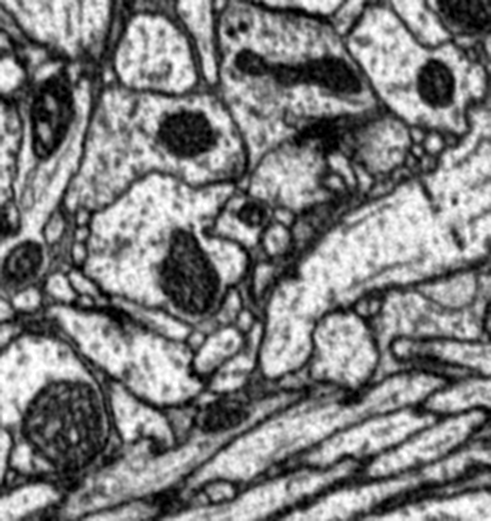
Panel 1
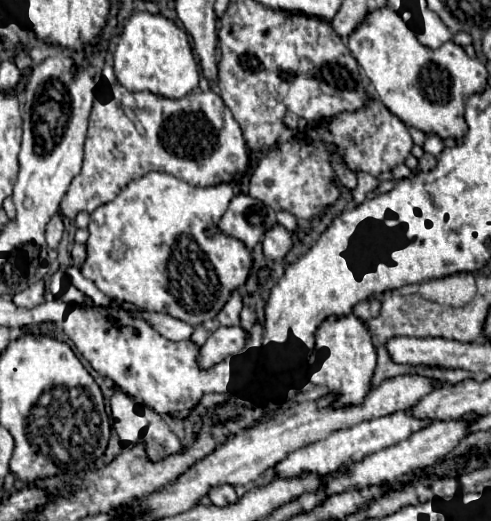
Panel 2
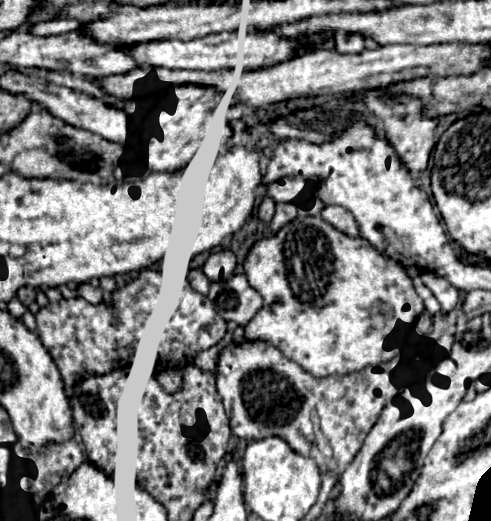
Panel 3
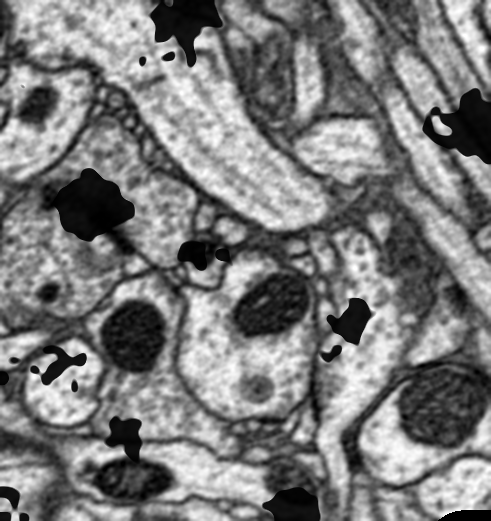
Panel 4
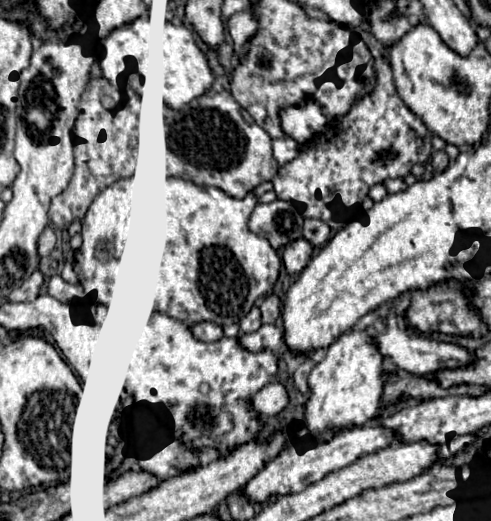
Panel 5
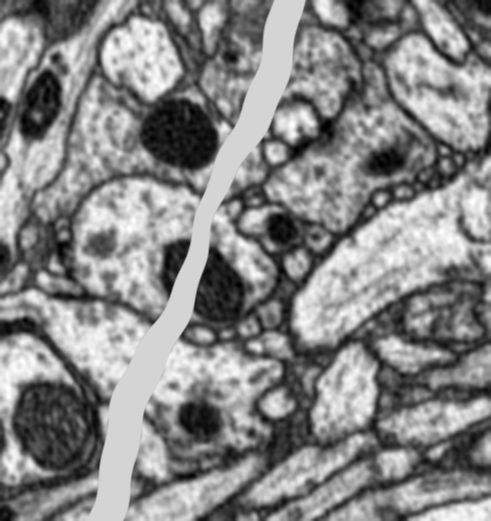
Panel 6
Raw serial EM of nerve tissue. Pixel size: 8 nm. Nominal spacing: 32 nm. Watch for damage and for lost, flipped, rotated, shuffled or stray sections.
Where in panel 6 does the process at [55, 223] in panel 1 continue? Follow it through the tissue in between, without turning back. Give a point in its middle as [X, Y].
[28, 237]

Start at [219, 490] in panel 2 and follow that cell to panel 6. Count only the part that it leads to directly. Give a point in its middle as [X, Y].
[246, 520]

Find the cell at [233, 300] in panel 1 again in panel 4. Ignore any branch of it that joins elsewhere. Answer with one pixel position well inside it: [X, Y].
[305, 264]

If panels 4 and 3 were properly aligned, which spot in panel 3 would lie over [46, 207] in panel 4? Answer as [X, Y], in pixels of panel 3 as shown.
[97, 410]

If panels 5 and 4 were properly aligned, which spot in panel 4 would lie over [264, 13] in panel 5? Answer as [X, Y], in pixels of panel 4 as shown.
[0, 300]

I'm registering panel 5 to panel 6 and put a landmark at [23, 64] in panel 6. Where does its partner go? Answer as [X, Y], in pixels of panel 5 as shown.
[14, 65]

